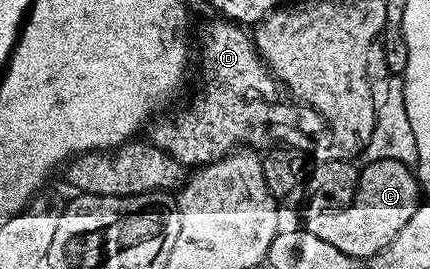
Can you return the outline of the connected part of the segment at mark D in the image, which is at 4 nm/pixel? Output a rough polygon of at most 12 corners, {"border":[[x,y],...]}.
{"border":[[201,31],[201,96],[148,128],[185,169],[267,133],[279,84],[250,32]]}

